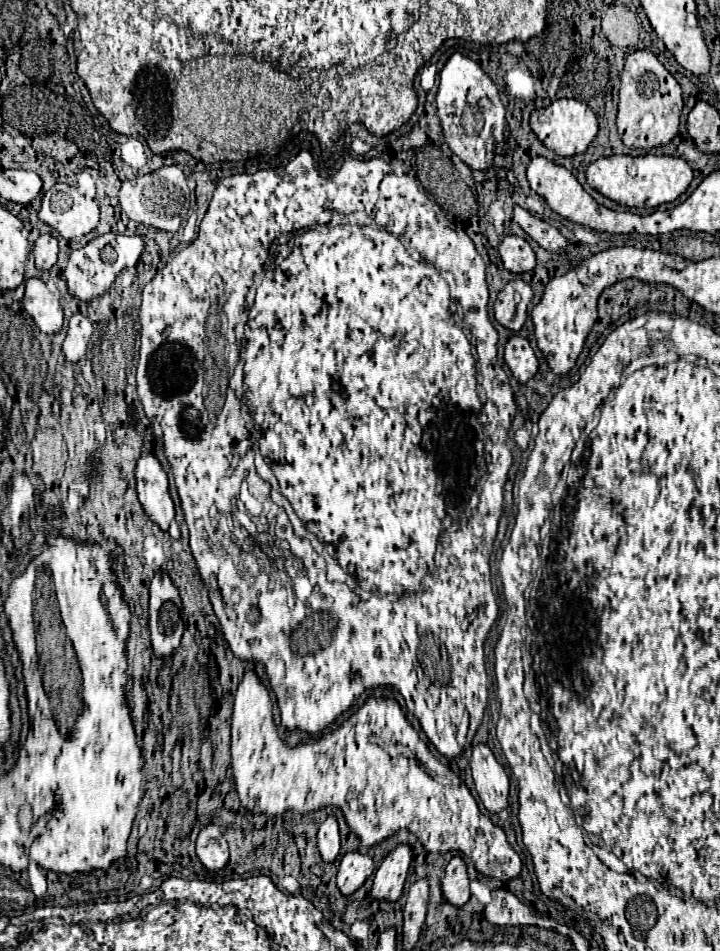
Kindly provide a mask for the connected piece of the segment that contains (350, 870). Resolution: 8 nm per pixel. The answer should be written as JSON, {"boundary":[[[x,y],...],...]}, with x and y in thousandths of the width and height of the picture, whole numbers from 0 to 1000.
{"boundary":[[[497,895],[481,897],[469,910],[469,920],[467,920],[472,939],[489,941],[492,937],[497,937],[506,931],[506,926],[517,920],[517,916],[519,916],[519,905],[511,899],[503,899]]]}

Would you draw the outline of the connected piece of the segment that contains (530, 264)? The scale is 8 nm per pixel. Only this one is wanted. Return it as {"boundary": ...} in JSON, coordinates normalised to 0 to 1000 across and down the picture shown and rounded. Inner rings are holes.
{"boundary":[[[717,247],[700,249],[692,264],[694,264],[694,272],[697,272],[700,281],[708,287],[731,287],[731,285],[739,285],[744,279],[742,264],[739,264],[736,256],[725,249],[717,249]]]}

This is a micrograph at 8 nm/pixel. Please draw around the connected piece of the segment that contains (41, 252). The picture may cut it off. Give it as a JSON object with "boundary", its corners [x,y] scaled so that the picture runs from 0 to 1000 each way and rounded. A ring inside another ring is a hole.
{"boundary":[[[69,245],[56,247],[50,251],[50,256],[47,256],[44,266],[50,270],[50,281],[58,283],[58,285],[67,285],[78,277],[78,270],[81,270],[81,253],[78,253],[78,249],[69,247]]]}

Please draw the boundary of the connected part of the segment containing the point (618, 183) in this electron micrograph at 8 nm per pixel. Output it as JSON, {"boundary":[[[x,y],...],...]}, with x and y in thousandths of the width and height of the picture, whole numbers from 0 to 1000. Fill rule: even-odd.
{"boundary":[[[847,163],[825,169],[814,178],[814,190],[822,199],[836,203],[839,207],[869,216],[869,218],[914,218],[919,213],[931,213],[939,207],[944,207],[958,190],[961,190],[961,178],[956,171],[944,165],[925,165],[925,163],[894,163],[894,165],[869,165],[869,163]],[[881,169],[883,182],[878,184],[872,176]]]}

